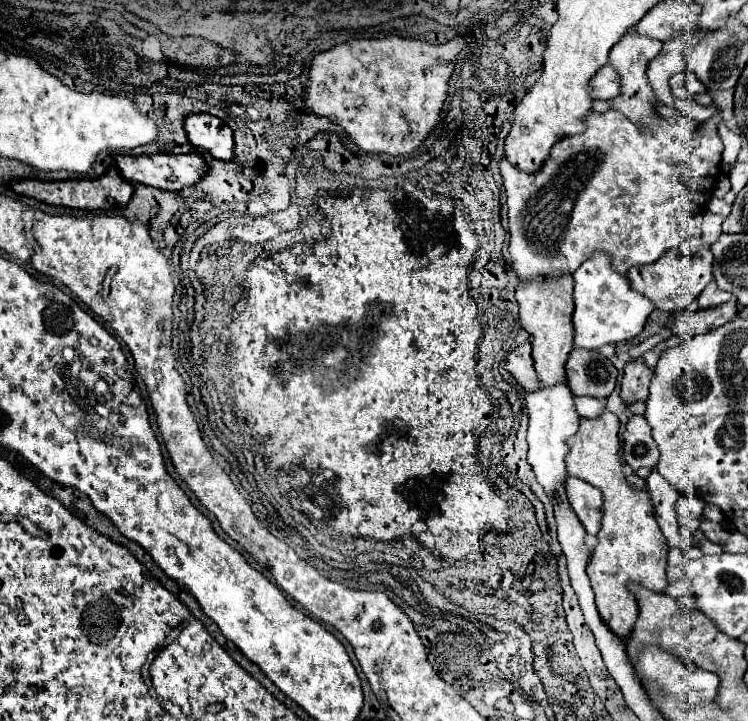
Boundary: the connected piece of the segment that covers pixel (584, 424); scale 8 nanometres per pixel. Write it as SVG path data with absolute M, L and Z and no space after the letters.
M604 411L596 419L580 419L578 433L572 435L566 443L570 447L566 455L566 471L572 477L578 477L594 487L598 487L604 495L602 505L602 527L598 531L598 545L588 563L590 585L596 595L596 607L604 621L604 625L616 633L620 639L630 635L636 617L638 605L634 595L626 589L628 581L640 583L650 591L662 593L666 589L666 559L668 547L666 539L658 533L658 525L654 521L654 509L650 503L648 491L632 489L626 483L622 473L622 459L618 455L620 421L614 413Z

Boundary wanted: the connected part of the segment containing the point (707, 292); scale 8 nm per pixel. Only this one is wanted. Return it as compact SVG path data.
M712 281L712 283L702 291L702 295L698 297L698 305L700 305L702 309L706 309L706 307L714 307L714 305L726 303L726 301L730 301L730 299L732 299L732 295L726 293L726 291L720 291L718 285Z

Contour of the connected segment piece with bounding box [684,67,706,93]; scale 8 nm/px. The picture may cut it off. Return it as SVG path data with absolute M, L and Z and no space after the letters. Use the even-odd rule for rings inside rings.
M686 67L684 73L686 73L686 89L688 89L688 93L704 93L706 91L706 87L698 81L698 77L694 75L694 71L690 67Z

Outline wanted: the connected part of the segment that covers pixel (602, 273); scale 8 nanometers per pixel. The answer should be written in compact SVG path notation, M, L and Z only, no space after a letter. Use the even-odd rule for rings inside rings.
M598 253L582 263L574 273L574 345L598 349L606 343L618 343L636 337L654 311L654 303L630 289L628 279L610 267L610 255Z

